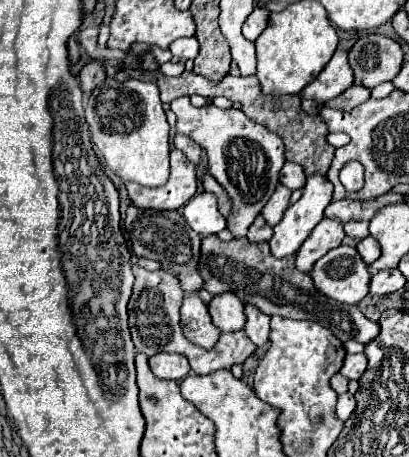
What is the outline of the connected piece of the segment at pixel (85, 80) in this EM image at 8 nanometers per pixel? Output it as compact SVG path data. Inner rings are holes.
M89 62L83 70L81 70L81 74L79 74L79 78L81 78L81 88L83 88L83 92L91 92L97 84L101 84L105 78L107 78L107 74L105 74L105 68L99 64L99 62Z

